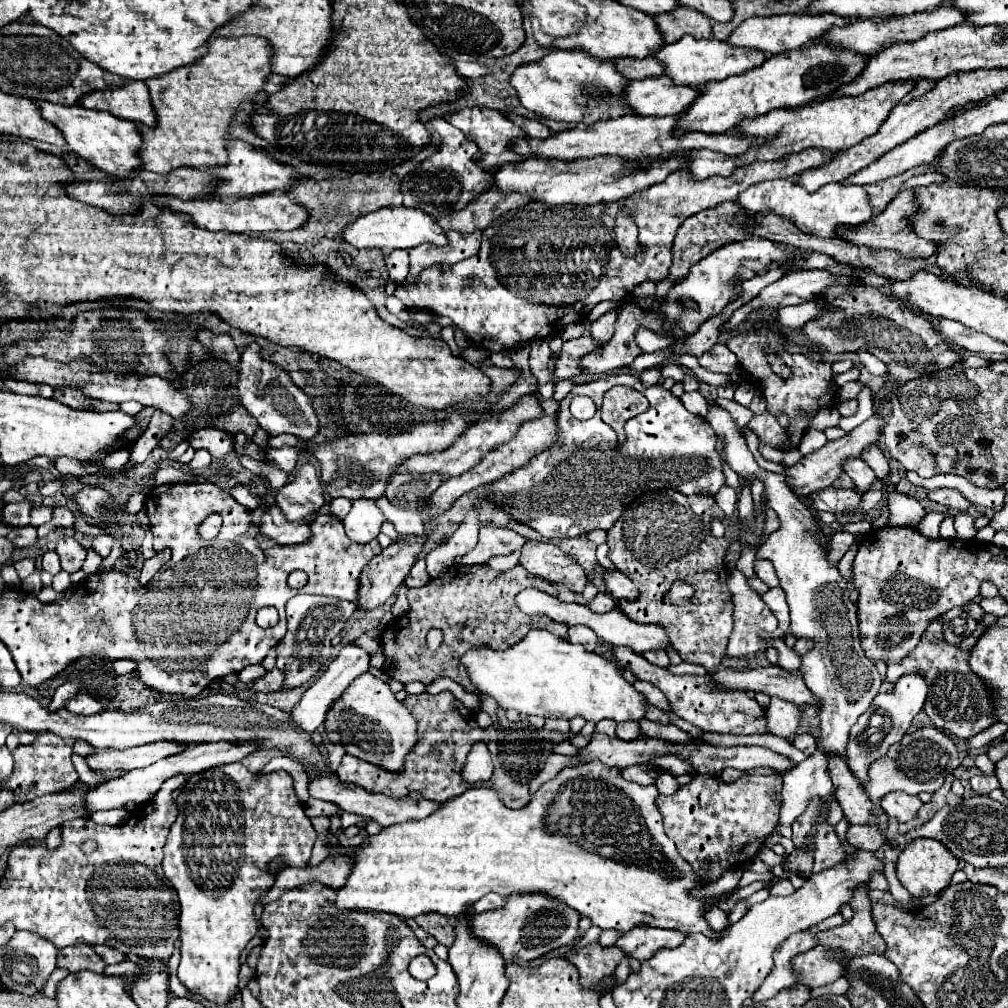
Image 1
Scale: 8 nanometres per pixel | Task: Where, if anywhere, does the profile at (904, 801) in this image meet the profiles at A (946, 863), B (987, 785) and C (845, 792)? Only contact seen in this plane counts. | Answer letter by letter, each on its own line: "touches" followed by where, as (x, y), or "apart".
A: apart
B: apart
C: touches (883, 810)

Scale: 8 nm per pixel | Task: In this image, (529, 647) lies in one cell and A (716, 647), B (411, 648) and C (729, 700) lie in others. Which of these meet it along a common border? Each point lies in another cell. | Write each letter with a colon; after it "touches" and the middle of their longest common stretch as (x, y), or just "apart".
A: apart
B: touches (500, 650)
C: touches (616, 663)

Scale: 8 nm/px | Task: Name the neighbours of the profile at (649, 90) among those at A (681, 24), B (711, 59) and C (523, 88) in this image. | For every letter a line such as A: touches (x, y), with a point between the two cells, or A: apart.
A: apart
B: touches (680, 84)
C: touches (625, 100)

